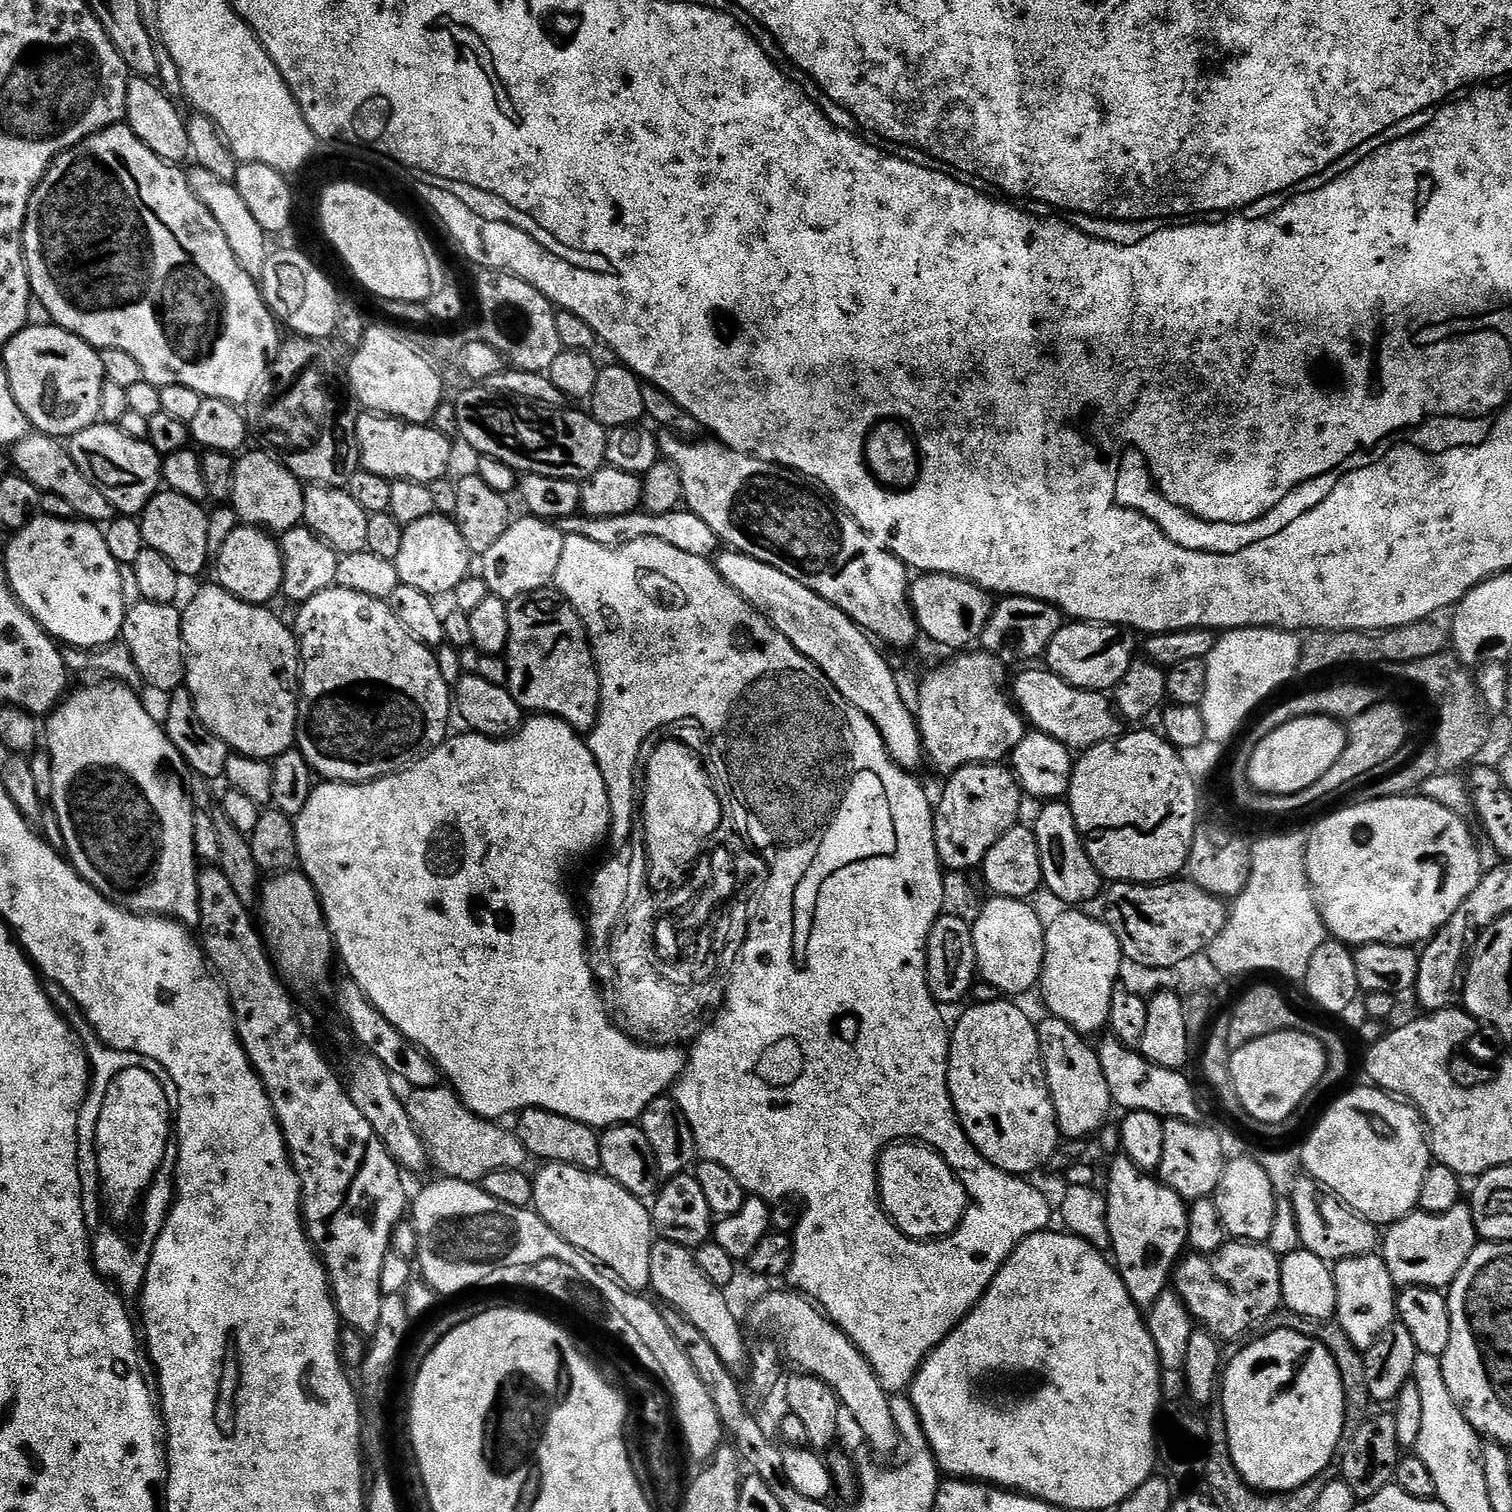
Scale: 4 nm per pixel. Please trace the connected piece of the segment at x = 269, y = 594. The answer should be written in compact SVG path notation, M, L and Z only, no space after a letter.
M241 523L233 530L220 552L215 553L215 583L234 594L242 602L271 605L275 596L281 595L284 587L284 559L280 553L277 537L271 531Z

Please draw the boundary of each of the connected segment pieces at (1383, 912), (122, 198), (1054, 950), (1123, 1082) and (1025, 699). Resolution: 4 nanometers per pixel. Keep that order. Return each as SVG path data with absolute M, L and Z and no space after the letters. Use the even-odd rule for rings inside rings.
M1421 794L1410 796L1395 796L1381 800L1361 799L1361 804L1352 804L1349 808L1340 808L1329 814L1325 820L1320 820L1306 836L1304 857L1306 858L1306 874L1316 895L1316 904L1320 907L1320 916L1324 920L1324 927L1335 939L1349 946L1361 944L1403 944L1405 946L1420 946L1432 939L1441 928L1447 924L1449 918L1474 894L1480 877L1484 875L1485 865L1480 865L1480 852L1476 849L1476 840L1470 829L1464 825L1465 817L1448 808L1444 808L1437 801L1432 801Z
M121 122L119 124L111 124L108 128L104 128L100 132L95 132L92 136L88 136L81 142L75 144L73 148L68 148L55 162L48 167L46 174L42 178L42 182L38 182L38 186L34 190L34 194L30 198L30 206L26 214L26 222L24 223L24 261L28 267L28 277L30 278L30 286L32 287L32 295L35 300L42 302L47 310L50 310L51 323L58 328L65 328L70 334L74 334L78 338L82 338L90 347L97 350L106 348L113 348L114 350L126 350L126 354L131 354L134 359L138 361L138 366L142 366L142 374L144 380L150 382L154 387L161 389L165 388L167 384L177 384L178 386L190 386L190 390L194 390L200 396L205 398L218 398L225 400L237 406L244 406L253 399L255 390L260 381L268 372L268 365L273 356L280 351L282 343L281 325L278 323L275 316L272 314L272 309L269 308L266 301L264 301L263 291L255 279L246 271L242 270L238 259L235 257L234 251L230 248L226 234L223 233L221 226L215 221L213 214L203 204L202 201L195 196L194 190L191 189L185 169L183 167L170 164L168 161L158 158L158 154L154 154L154 150L150 150L145 144L129 130L127 123Z
M1064 910L1061 916L1056 916L1047 921L1044 930L1044 971L1042 973L1042 989L1044 988L1044 1004L1047 1011L1062 1022L1066 1022L1075 1032L1089 1034L1108 1028L1110 1018L1110 1002L1112 992L1118 986L1116 980L1120 976L1122 953L1120 943L1110 930L1110 926L1103 919L1095 920L1087 916L1084 910Z
M1112 1034L1106 1036L1096 1048L1096 1056L1100 1060L1102 1074L1106 1074L1112 1102L1117 1109L1124 1108L1125 1113L1149 1112L1164 1120L1196 1122L1201 1119L1196 1092L1191 1082L1183 1076L1183 1071L1151 1064L1135 1047L1128 1047Z
M1040 668L1018 673L1016 681L1010 684L1011 699L1035 731L1050 734L1050 738L1062 742L1070 750L1087 750L1124 735L1125 725L1105 693L1075 688L1053 672Z

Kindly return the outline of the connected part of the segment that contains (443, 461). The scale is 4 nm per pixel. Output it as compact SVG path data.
M367 410L356 420L355 447L360 454L360 468L387 480L413 480L430 485L449 475L453 441L428 424L408 424L394 416L381 416Z

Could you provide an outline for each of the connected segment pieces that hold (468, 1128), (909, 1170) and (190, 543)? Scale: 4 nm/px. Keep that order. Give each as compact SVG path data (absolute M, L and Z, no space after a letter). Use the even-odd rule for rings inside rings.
M451 1087L412 1088L408 1093L409 1116L428 1148L431 1167L436 1167L441 1177L479 1185L494 1170L524 1168L529 1163L526 1146L522 1146L511 1127L503 1128L503 1123L474 1114Z
M901 1140L888 1145L880 1154L878 1165L878 1183L880 1186L880 1202L888 1217L896 1223L901 1232L917 1242L938 1240L952 1235L968 1209L967 1187L954 1174L950 1162L946 1162L946 1154L942 1154L930 1142L921 1140Z
M161 490L144 507L139 517L141 532L147 547L158 550L165 558L170 558L170 566L182 577L196 576L204 567L209 567L210 553L207 548L207 511L203 511L197 501L186 498L171 490Z

